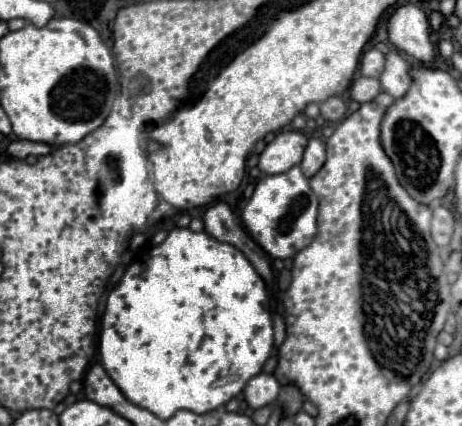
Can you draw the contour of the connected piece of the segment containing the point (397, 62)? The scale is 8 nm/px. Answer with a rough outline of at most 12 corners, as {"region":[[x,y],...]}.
{"region":[[399,51],[385,55],[383,91],[403,97],[411,85],[409,61]]}

